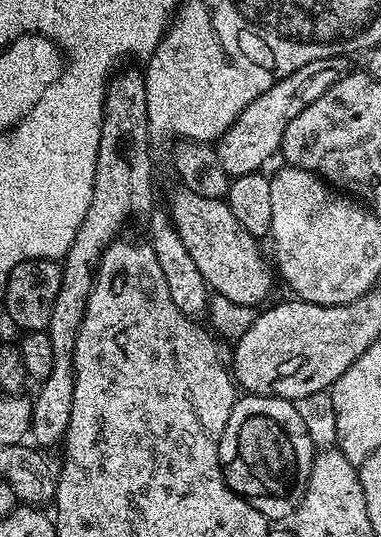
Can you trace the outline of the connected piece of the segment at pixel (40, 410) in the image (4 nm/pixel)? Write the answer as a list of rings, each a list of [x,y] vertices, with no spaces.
[[[130,68],[127,72],[119,71],[106,86],[106,113],[102,115],[100,132],[100,150],[96,156],[96,178],[92,190],[92,202],[88,206],[88,214],[84,214],[84,222],[80,222],[80,230],[76,230],[76,242],[68,250],[61,261],[62,281],[60,294],[56,294],[56,306],[52,306],[52,318],[46,327],[46,333],[52,342],[52,371],[37,385],[38,393],[32,396],[32,414],[30,415],[29,439],[39,449],[47,450],[53,444],[63,441],[68,430],[68,422],[72,414],[72,394],[76,394],[76,374],[74,373],[74,351],[76,336],[80,330],[80,322],[84,318],[84,310],[88,302],[88,294],[94,285],[94,273],[107,246],[119,239],[122,224],[126,224],[135,216],[142,222],[149,221],[151,212],[155,211],[154,196],[150,193],[150,179],[154,176],[154,164],[150,161],[150,123],[148,122],[148,102],[146,101],[146,78],[141,71]]]

